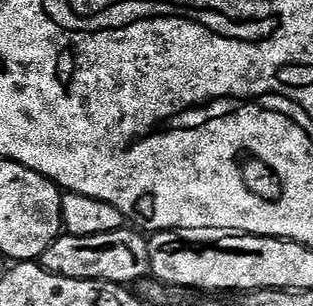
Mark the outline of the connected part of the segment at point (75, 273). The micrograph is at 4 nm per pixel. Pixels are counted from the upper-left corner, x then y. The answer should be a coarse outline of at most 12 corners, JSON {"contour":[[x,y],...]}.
{"contour":[[133,229],[62,233],[41,254],[59,277],[133,285],[150,274]]}

